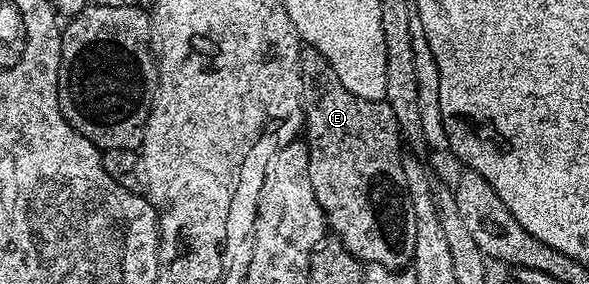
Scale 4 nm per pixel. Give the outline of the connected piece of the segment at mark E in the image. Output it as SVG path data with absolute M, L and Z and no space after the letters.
M312 48L302 49L299 72L301 73L301 100L303 103L303 141L309 148L311 188L315 188L315 200L319 200L319 204L323 208L328 229L343 243L347 248L347 252L351 252L355 257L360 258L362 263L374 262L375 264L383 264L394 268L408 267L412 263L413 253L415 252L415 212L409 199L403 153L401 154L401 146L403 147L401 129L397 127L395 112L391 112L391 104L386 101L363 100L359 96L347 92L347 88L343 88L343 84L339 84L339 76L335 76L335 72L329 67L324 56Z

